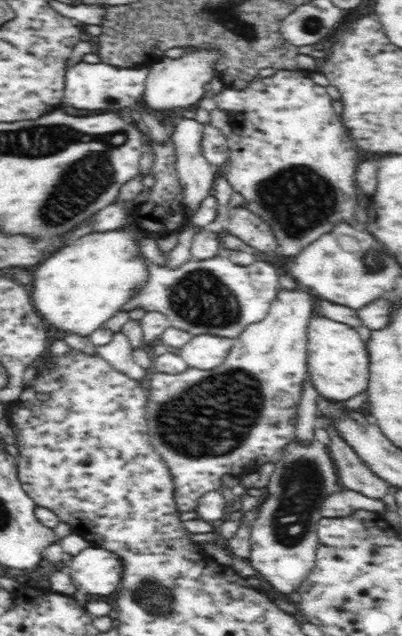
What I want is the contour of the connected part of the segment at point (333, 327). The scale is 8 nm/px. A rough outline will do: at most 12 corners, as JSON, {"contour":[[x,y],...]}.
{"contour":[[315,315],[307,373],[326,400],[366,392],[368,350],[354,328]]}

